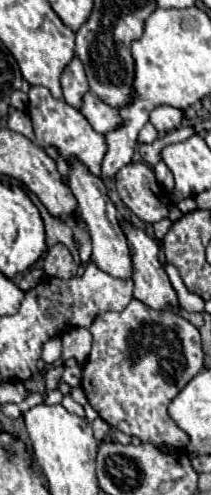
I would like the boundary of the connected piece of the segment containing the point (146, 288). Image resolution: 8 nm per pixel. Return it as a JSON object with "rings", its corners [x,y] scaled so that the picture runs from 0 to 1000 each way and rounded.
{"rings":[[[616,446],[578,451],[578,467],[607,483],[645,539],[645,556],[626,556],[635,600],[730,624],[844,624],[844,600],[749,527],[749,483],[711,479],[682,463],[626,455]]]}

